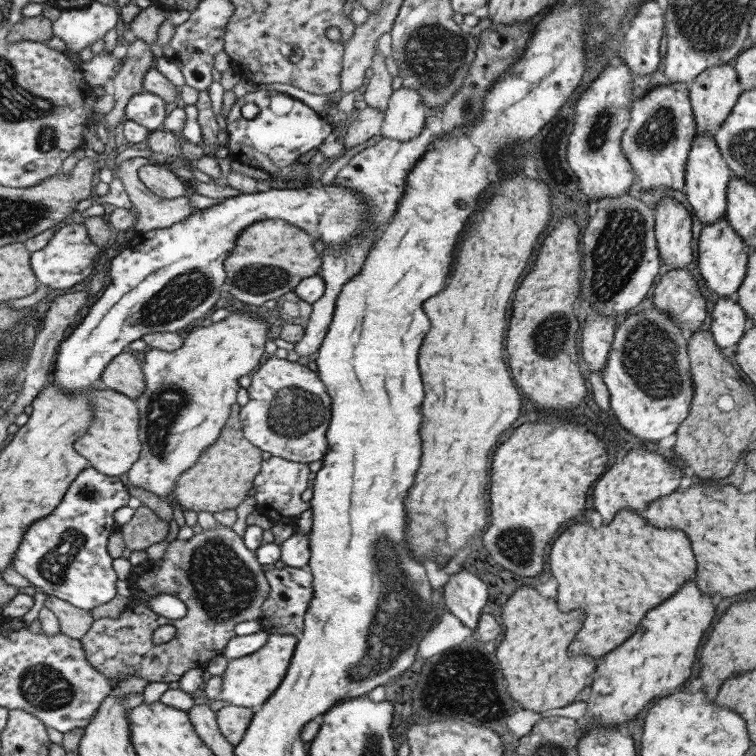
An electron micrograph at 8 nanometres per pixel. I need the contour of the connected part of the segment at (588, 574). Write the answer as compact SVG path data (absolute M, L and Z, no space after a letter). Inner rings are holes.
M626 508L618 510L611 522L601 523L598 528L591 529L588 522L567 527L553 542L549 552L549 570L557 580L557 608L561 612L583 612L583 624L569 644L569 654L588 654L595 659L629 638L647 610L661 604L665 598L675 594L681 584L695 580L696 576L696 562L684 532L651 526L641 513Z

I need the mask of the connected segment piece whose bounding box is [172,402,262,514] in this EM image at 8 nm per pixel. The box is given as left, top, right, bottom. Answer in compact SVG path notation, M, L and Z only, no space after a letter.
M236 402L231 405L229 416L216 440L198 454L197 462L189 470L181 472L175 479L172 493L183 509L213 514L234 509L247 497L247 491L252 488L253 477L259 473L262 460L259 455L261 451L243 436L239 409Z

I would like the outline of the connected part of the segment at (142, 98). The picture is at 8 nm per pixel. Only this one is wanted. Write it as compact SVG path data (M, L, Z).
M142 89L125 105L124 118L136 122L149 132L157 130L165 118L165 102Z

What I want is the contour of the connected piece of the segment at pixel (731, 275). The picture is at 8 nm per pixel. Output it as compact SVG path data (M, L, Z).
M723 216L717 219L713 225L703 226L697 238L699 247L697 248L697 270L699 270L699 276L703 280L703 286L718 297L734 296L745 276L747 259L751 252L749 247L743 245L742 240L728 224L727 219Z

